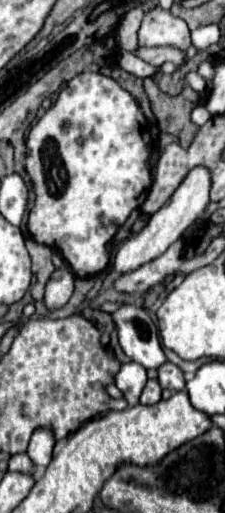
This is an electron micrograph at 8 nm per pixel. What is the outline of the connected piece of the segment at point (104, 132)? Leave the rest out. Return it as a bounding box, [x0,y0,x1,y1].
[26,73,152,277]

